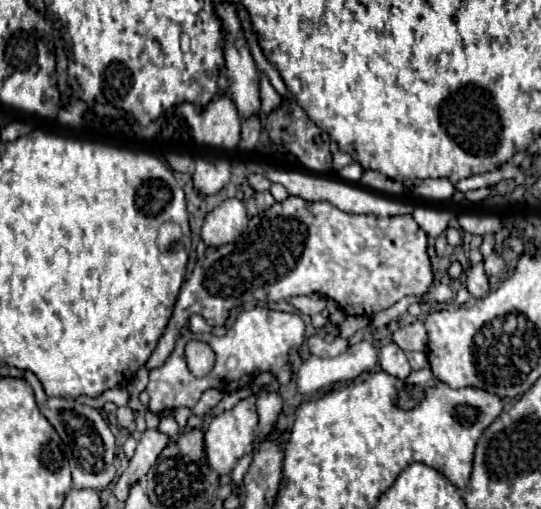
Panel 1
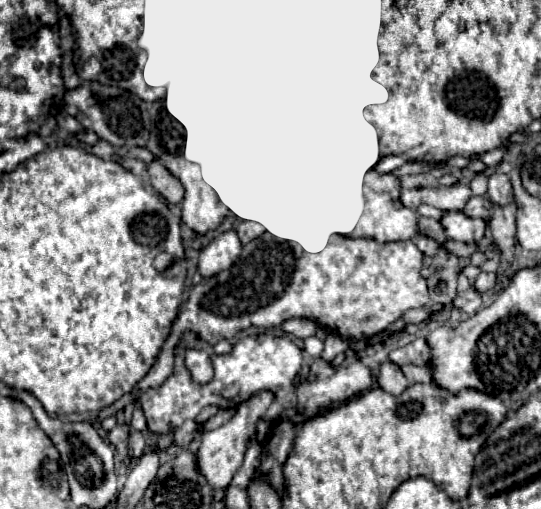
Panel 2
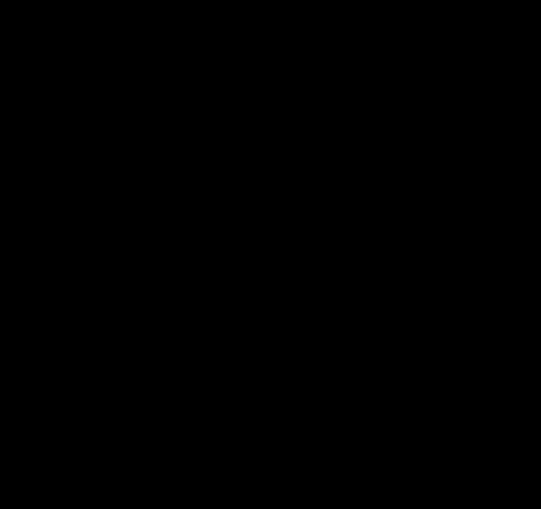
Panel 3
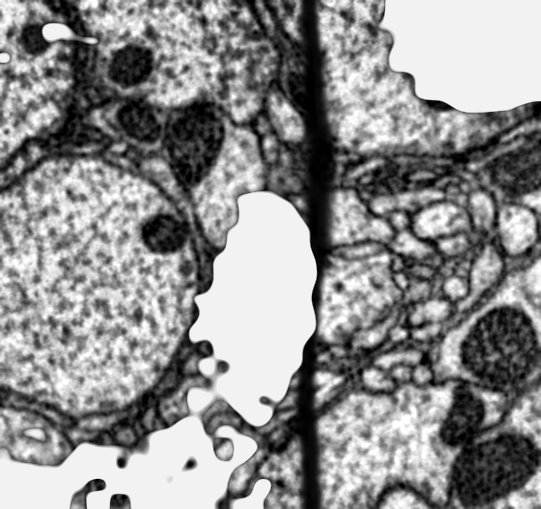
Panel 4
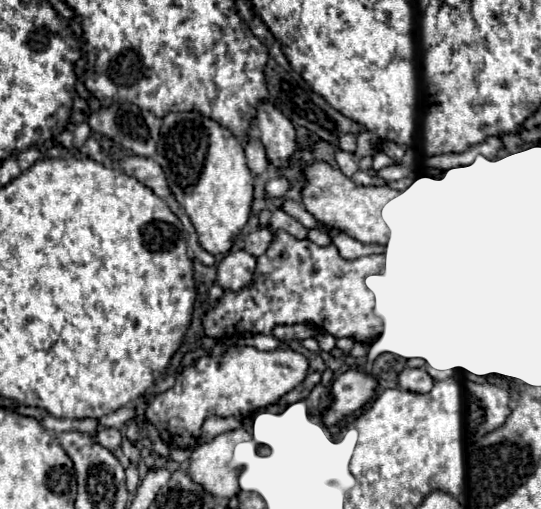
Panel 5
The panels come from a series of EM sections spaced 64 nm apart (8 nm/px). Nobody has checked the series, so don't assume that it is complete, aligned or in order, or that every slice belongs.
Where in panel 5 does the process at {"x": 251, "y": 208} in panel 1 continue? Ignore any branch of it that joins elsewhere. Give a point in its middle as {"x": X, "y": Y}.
{"x": 260, "y": 241}

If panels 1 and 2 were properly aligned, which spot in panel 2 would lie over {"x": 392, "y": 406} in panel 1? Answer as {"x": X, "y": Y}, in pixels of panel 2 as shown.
{"x": 390, "y": 420}

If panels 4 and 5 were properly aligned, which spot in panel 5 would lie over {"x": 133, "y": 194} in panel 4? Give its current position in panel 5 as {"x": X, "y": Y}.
{"x": 126, "y": 193}

